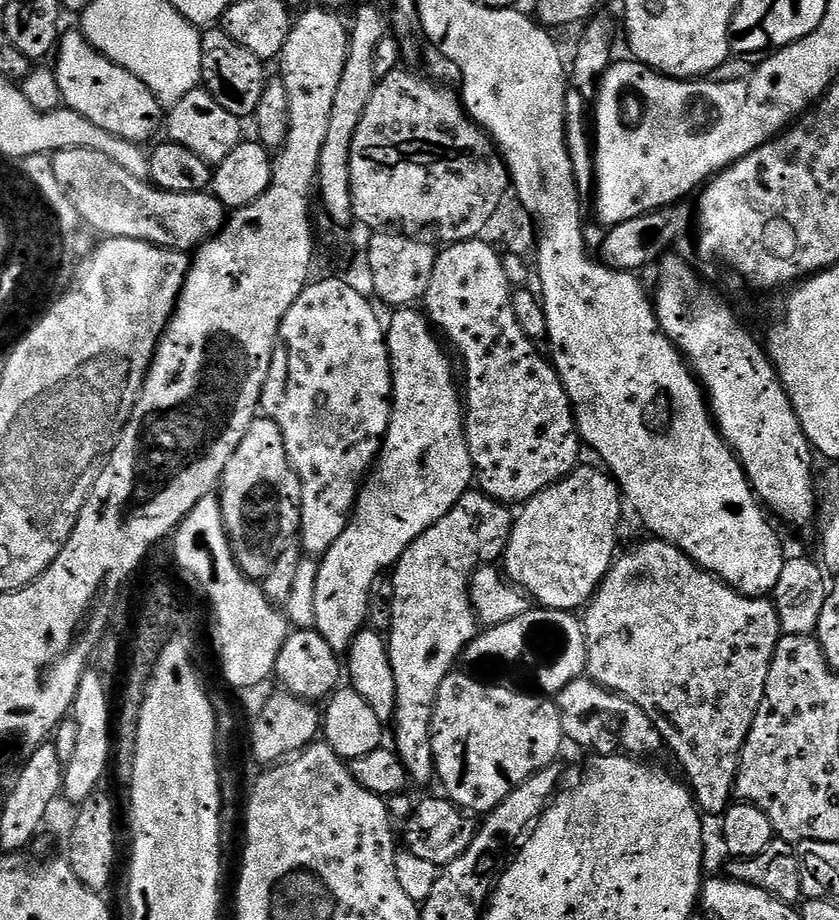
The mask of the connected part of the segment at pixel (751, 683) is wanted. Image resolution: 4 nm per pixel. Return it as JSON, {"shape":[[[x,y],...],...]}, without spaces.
{"shape":[[[648,538],[645,544],[630,549],[623,556],[624,553],[613,563],[611,570],[604,575],[604,581],[582,612],[582,623],[588,647],[586,675],[588,679],[598,682],[611,692],[617,692],[622,698],[634,702],[634,706],[638,706],[638,710],[646,710],[646,718],[650,718],[650,722],[654,722],[654,726],[660,731],[660,737],[664,739],[667,751],[669,753],[672,751],[676,755],[681,770],[688,775],[686,783],[696,798],[697,808],[701,813],[708,815],[709,812],[710,815],[716,816],[715,818],[723,817],[725,810],[734,800],[740,752],[750,734],[750,726],[758,714],[758,706],[762,706],[762,698],[766,694],[766,678],[770,674],[770,662],[774,658],[774,650],[782,635],[776,605],[768,598],[744,596],[729,584],[725,584],[714,573],[697,566],[681,548],[667,544],[659,538]]]}

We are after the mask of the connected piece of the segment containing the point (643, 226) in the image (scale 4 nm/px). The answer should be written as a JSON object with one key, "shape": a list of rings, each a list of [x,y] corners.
{"shape":[[[688,202],[671,204],[668,208],[659,208],[656,212],[647,212],[630,222],[609,227],[608,237],[601,246],[599,255],[603,263],[607,264],[613,272],[639,273],[639,268],[647,264],[655,265],[669,251],[671,244],[676,244],[684,236],[684,231],[694,224],[694,208]]]}

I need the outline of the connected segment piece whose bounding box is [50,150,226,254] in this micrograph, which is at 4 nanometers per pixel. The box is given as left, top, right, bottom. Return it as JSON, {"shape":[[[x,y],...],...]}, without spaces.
{"shape":[[[62,150],[51,153],[50,157],[54,175],[65,191],[66,198],[70,198],[83,223],[101,232],[101,237],[134,238],[159,248],[172,248],[176,252],[188,254],[211,240],[226,223],[226,209],[218,197],[208,192],[164,192],[147,179],[122,170],[118,162],[106,158],[106,154],[98,154],[98,150]]]}

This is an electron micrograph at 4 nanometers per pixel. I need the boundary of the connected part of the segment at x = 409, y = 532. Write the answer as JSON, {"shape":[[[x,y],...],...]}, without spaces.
{"shape":[[[409,306],[393,311],[391,315],[392,325],[389,323],[386,328],[388,358],[392,361],[390,426],[384,436],[384,446],[379,457],[356,497],[352,519],[346,530],[338,534],[338,542],[334,542],[330,550],[319,557],[320,569],[316,572],[316,585],[310,588],[314,598],[315,631],[326,638],[326,642],[330,642],[337,654],[347,653],[354,638],[365,627],[368,599],[372,588],[383,577],[380,575],[395,568],[400,555],[464,497],[474,480],[470,450],[464,437],[462,392],[458,387],[457,369],[456,372],[452,369],[453,357],[448,357],[440,349],[436,341],[437,333],[423,311]]]}

